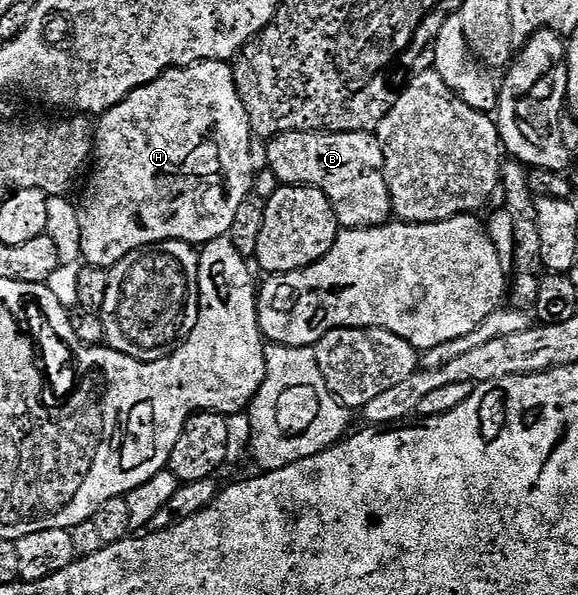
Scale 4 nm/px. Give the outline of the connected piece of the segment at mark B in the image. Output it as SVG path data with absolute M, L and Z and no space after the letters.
M307 131L304 133L280 133L269 138L265 164L275 173L283 185L308 185L318 189L330 200L334 217L342 229L373 229L387 224L391 216L390 192L386 178L380 168L382 151L377 140L370 133L324 133Z

